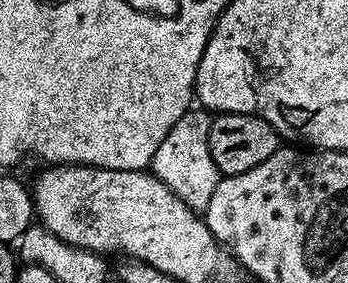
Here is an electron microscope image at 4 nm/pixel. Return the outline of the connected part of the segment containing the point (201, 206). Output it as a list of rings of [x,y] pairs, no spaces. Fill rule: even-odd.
[[[191,109],[168,129],[164,141],[160,141],[160,149],[152,157],[149,170],[184,205],[199,213],[205,212],[208,201],[212,201],[212,193],[216,193],[216,185],[220,172],[216,169],[216,161],[212,161],[212,149],[208,149],[208,133],[210,132],[211,112],[205,109]]]

